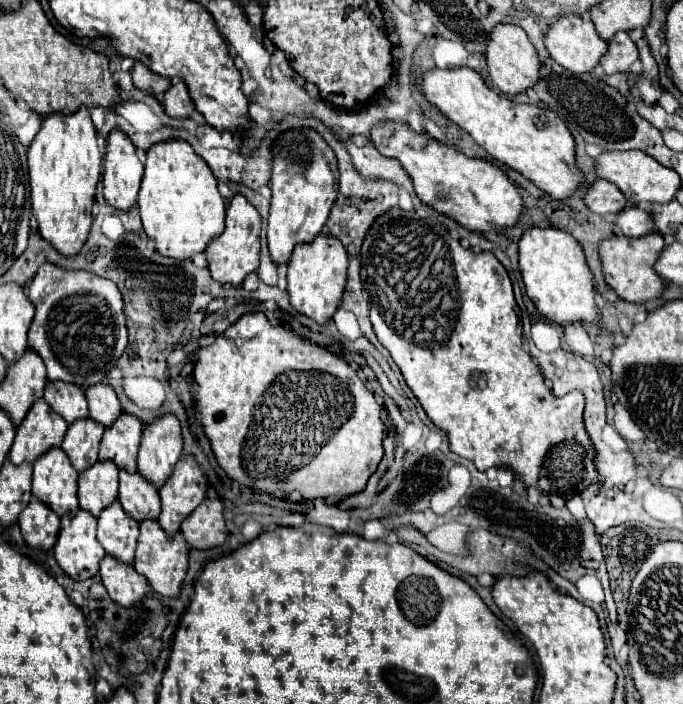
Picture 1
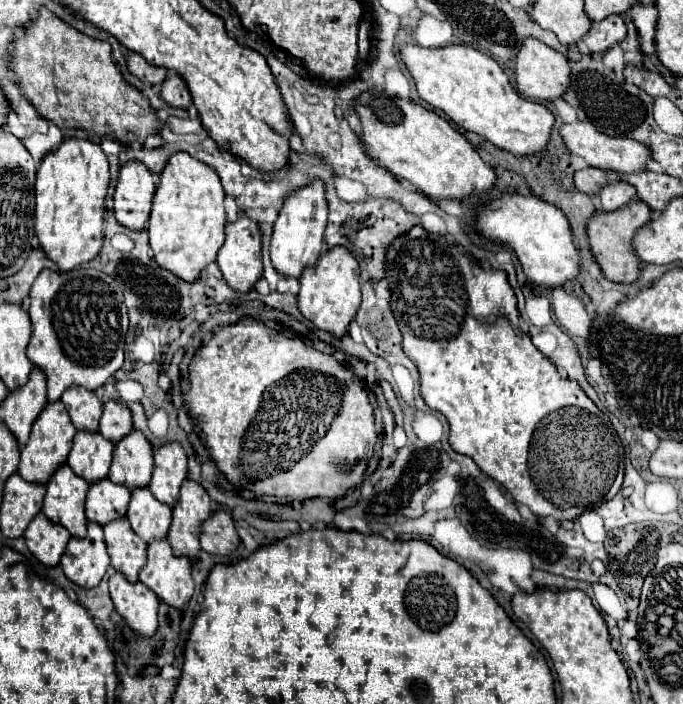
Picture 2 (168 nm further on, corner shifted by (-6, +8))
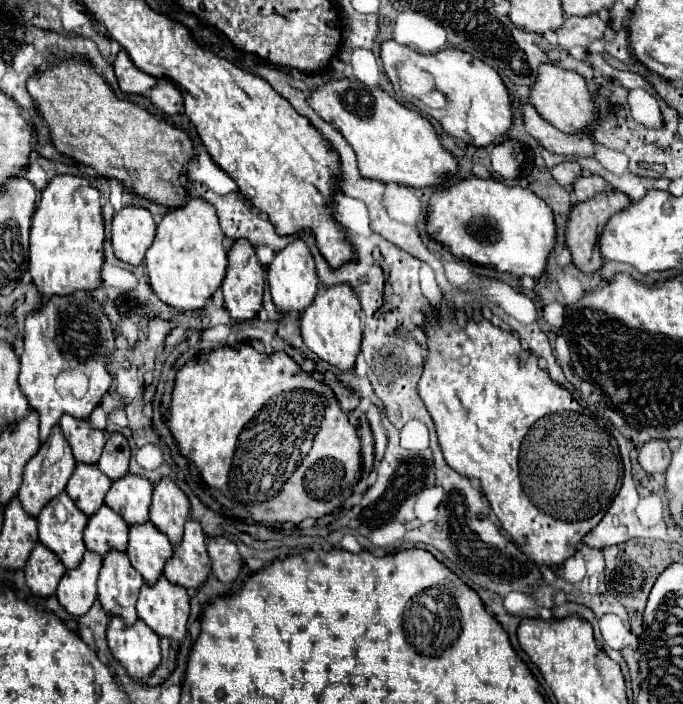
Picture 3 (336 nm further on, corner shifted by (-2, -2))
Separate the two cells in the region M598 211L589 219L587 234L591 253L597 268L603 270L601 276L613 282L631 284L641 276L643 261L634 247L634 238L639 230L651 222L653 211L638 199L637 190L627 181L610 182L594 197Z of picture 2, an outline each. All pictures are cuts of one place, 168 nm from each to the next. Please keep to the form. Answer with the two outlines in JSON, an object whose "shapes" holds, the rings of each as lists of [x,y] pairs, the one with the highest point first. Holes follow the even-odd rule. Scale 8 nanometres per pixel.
{"shapes":[[[[627,181],[610,182],[594,197],[598,211],[615,213],[638,200],[637,190]]],[[[638,199],[624,206],[615,213],[597,211],[589,219],[587,234],[591,253],[595,257],[597,268],[603,270],[601,276],[613,282],[631,284],[641,276],[643,261],[639,258],[634,247],[634,238],[639,230],[651,222],[653,211],[649,209],[642,200]]]]}

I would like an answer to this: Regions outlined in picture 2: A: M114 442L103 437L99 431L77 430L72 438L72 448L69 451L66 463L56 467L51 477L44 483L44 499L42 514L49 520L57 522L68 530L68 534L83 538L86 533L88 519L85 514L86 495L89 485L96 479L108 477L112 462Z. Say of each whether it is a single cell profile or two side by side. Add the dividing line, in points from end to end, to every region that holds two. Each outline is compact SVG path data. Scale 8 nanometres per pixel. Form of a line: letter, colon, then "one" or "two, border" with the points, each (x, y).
A: two, border (67, 462), (77, 474), (88, 485)

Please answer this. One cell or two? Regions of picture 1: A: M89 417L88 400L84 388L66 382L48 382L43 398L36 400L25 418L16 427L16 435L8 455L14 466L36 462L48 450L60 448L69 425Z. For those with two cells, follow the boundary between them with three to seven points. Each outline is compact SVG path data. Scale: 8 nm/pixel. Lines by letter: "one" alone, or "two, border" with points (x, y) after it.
A: two, border (44, 398), (44, 401), (70, 424)

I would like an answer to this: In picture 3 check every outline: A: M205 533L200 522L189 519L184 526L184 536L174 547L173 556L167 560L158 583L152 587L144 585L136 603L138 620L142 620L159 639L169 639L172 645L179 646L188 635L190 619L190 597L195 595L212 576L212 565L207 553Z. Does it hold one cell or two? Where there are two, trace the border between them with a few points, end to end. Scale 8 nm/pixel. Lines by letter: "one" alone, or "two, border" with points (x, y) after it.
A: two, border (162, 576), (164, 575), (172, 583), (181, 586), (190, 596)

